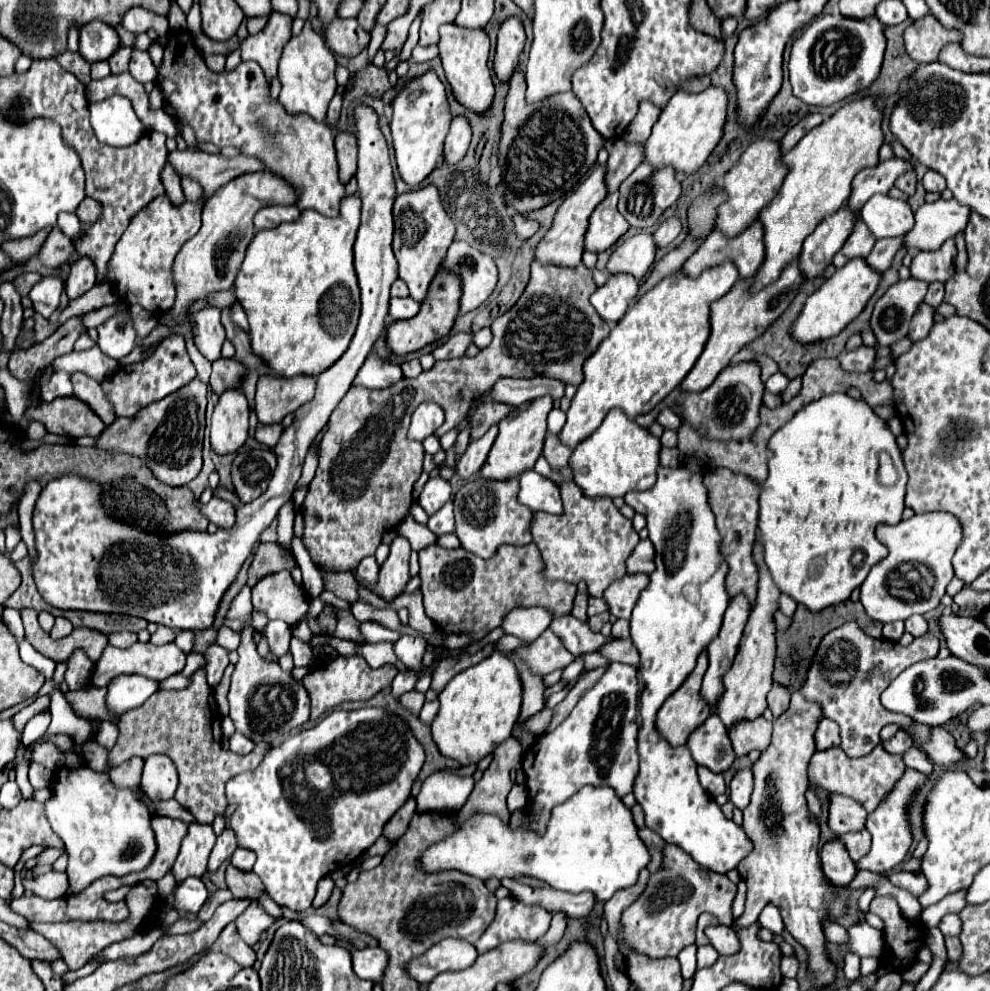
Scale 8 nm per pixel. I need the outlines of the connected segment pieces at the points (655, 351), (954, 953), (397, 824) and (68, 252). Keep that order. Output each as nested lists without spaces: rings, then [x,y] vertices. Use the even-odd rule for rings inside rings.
[[[723,261],[705,269],[699,277],[675,271],[649,289],[611,329],[609,337],[599,345],[599,351],[587,359],[583,367],[585,381],[577,387],[577,395],[567,411],[567,423],[559,433],[561,441],[573,449],[573,445],[603,423],[613,407],[623,409],[627,417],[635,419],[651,411],[681,385],[709,339],[709,305],[721,299],[737,279],[737,267],[731,261]]]
[[[945,937],[945,945],[947,945],[947,953],[949,953],[949,959],[957,963],[957,959],[961,957],[961,943],[957,937]]]
[[[411,797],[395,815],[393,819],[389,819],[389,823],[385,825],[383,829],[383,837],[389,839],[391,843],[395,843],[405,831],[407,831],[407,825],[411,821],[411,817],[415,815],[415,799]]]
[[[59,229],[51,231],[51,235],[43,243],[43,247],[41,247],[41,251],[39,251],[37,257],[43,261],[43,265],[53,267],[53,269],[63,267],[65,263],[73,265],[79,259],[79,255],[77,255],[71,239],[65,237]]]

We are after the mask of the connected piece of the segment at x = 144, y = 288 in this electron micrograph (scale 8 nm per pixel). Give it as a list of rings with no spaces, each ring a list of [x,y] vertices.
[[[161,195],[131,219],[109,261],[109,281],[121,295],[127,293],[129,305],[141,305],[149,313],[165,313],[173,307],[177,297],[173,261],[181,245],[199,231],[203,203],[205,195],[201,201],[183,201],[181,205],[173,205],[167,195]]]

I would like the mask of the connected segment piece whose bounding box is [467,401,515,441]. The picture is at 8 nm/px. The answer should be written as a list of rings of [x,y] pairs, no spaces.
[[[481,401],[475,411],[469,411],[467,413],[467,417],[471,421],[471,441],[483,437],[491,425],[499,423],[501,419],[505,419],[513,409],[515,407],[513,405],[507,405],[507,403]]]

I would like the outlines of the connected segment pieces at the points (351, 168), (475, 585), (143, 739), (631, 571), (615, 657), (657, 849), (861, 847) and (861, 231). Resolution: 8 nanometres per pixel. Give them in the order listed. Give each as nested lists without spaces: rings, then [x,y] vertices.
[[[337,133],[335,151],[337,151],[337,163],[339,163],[339,179],[343,185],[347,185],[347,181],[357,171],[357,139],[355,139],[355,135]]]
[[[529,543],[525,547],[517,545],[505,545],[493,555],[493,559],[481,559],[477,555],[469,555],[465,549],[443,549],[439,545],[427,547],[419,551],[419,577],[421,577],[421,593],[425,601],[425,613],[427,617],[443,631],[443,633],[467,633],[471,635],[469,645],[481,641],[489,631],[495,627],[501,627],[505,615],[515,607],[547,607],[557,615],[571,613],[573,599],[577,593],[577,587],[565,581],[551,581],[543,575],[545,563],[541,559],[541,553],[535,543]]]
[[[201,669],[191,677],[191,685],[187,689],[157,691],[141,707],[121,715],[119,739],[109,751],[107,763],[109,767],[117,767],[135,755],[141,759],[155,753],[167,755],[179,769],[179,789],[174,798],[195,815],[197,823],[211,825],[217,815],[225,817],[225,783],[229,777],[257,767],[261,755],[269,749],[269,745],[257,745],[245,757],[225,751],[221,747],[221,721],[213,689],[205,683],[205,671]]]
[[[643,539],[637,543],[637,547],[633,549],[633,553],[629,555],[625,567],[627,567],[627,575],[635,575],[635,573],[653,573],[655,571],[655,563],[653,563],[655,551],[653,545],[649,543],[649,539]]]
[[[613,639],[599,653],[605,655],[609,661],[629,663],[631,667],[639,669],[639,651],[635,649],[635,645],[633,645],[631,639]]]
[[[641,827],[639,829],[639,837],[641,837],[641,841],[647,845],[647,849],[651,853],[651,861],[649,861],[647,869],[651,873],[657,873],[659,867],[661,867],[661,851],[665,847],[665,841],[657,833],[651,833],[647,827]]]
[[[867,829],[857,831],[857,833],[849,833],[849,835],[841,835],[839,839],[845,843],[853,863],[857,863],[861,857],[865,857],[871,849],[871,833]]]
[[[857,219],[851,237],[843,245],[843,249],[833,257],[833,265],[839,269],[839,267],[843,267],[847,261],[851,261],[855,257],[867,257],[871,253],[873,245],[875,245],[875,237],[867,231],[865,223],[861,223],[861,219]]]

